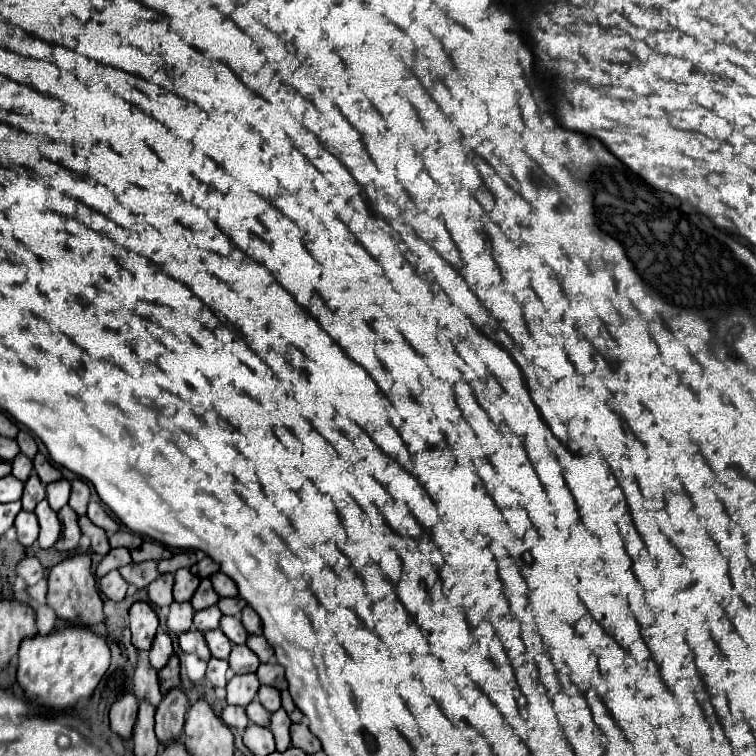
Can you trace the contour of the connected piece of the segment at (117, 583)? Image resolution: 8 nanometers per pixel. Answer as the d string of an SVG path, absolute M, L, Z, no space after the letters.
M114 570L114 572L106 574L104 578L100 578L100 592L102 592L106 598L114 600L114 602L120 602L120 600L126 596L126 588L128 588L128 584L126 584L126 580L120 576L118 570Z

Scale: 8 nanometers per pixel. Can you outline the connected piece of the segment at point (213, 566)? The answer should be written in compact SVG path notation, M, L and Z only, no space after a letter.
M204 556L200 562L196 562L192 568L190 568L194 574L198 574L198 578L210 578L214 572L218 572L220 570L220 566L212 560L212 558L208 558L208 556Z

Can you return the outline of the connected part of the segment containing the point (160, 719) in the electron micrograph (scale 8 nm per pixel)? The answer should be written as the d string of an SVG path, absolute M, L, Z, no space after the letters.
M180 688L170 690L162 698L160 706L156 708L156 738L162 746L182 736L186 710L188 710L188 698Z

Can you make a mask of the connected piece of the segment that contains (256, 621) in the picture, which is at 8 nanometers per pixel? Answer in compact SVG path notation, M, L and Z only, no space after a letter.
M246 606L246 608L242 610L242 624L244 624L244 628L248 630L248 634L262 634L260 616L258 616L250 606Z

